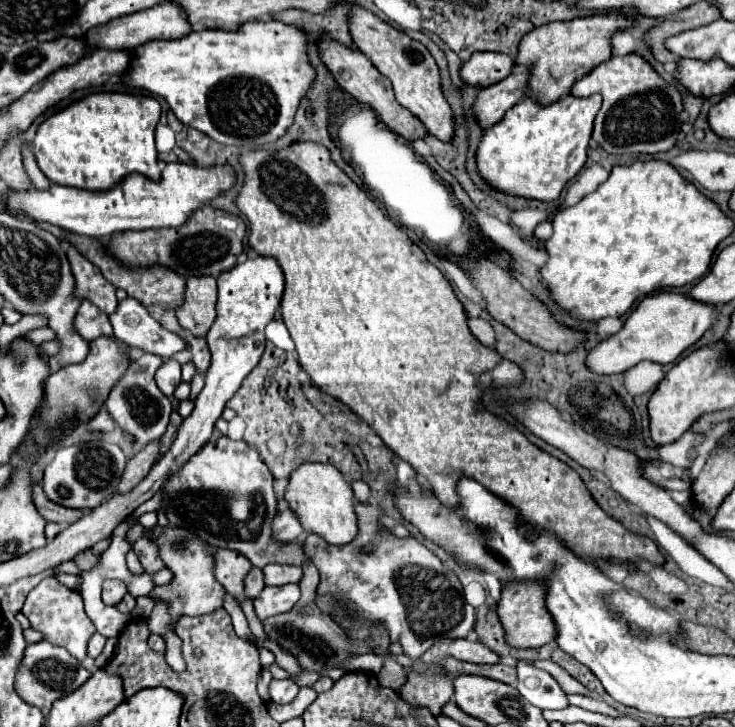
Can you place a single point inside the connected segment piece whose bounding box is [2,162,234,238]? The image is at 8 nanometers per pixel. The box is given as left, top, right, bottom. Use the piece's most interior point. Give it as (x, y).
(137, 203)

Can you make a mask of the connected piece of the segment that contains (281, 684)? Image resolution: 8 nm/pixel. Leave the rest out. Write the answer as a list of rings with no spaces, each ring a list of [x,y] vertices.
[[[286,678],[286,680],[272,680],[270,682],[270,696],[272,696],[272,702],[276,702],[276,704],[292,702],[296,698],[298,690],[300,690],[298,684],[294,680],[290,680],[290,678]]]

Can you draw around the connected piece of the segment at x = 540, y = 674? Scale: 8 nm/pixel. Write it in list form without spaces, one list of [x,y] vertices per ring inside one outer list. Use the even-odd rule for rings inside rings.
[[[518,660],[518,692],[540,710],[566,708],[566,692],[544,670],[530,666],[528,660]]]

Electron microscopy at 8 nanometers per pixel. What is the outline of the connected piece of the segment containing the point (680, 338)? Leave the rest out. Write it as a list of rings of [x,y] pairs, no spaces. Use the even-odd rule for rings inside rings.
[[[660,292],[646,296],[636,310],[626,318],[622,330],[610,338],[604,338],[586,356],[586,368],[594,374],[620,374],[638,362],[650,360],[658,364],[674,362],[688,346],[692,346],[712,324],[716,308],[704,306],[688,296]]]

